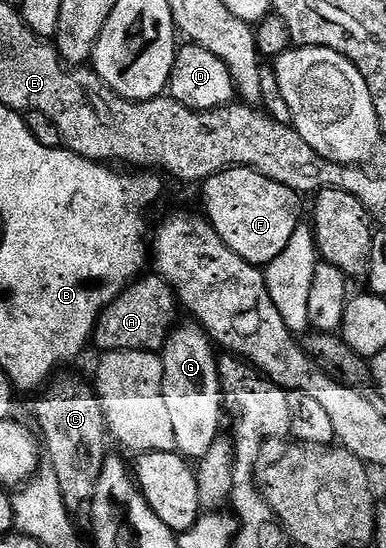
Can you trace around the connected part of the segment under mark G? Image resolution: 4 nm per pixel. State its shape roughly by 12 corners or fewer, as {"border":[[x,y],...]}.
{"border":[[198,324],[161,350],[176,450],[198,459],[221,435],[216,346]]}

